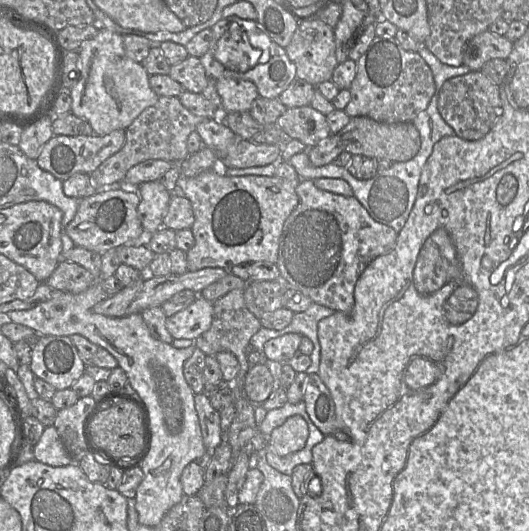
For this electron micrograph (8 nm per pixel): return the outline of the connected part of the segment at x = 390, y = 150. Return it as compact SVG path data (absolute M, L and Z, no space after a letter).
M358 116L351 117L348 124L339 132L331 134L313 147L308 147L307 154L311 164L315 167L332 163L342 152L373 159L383 158L391 162L402 162L416 156L420 147L420 133L412 122L382 123L369 117Z

